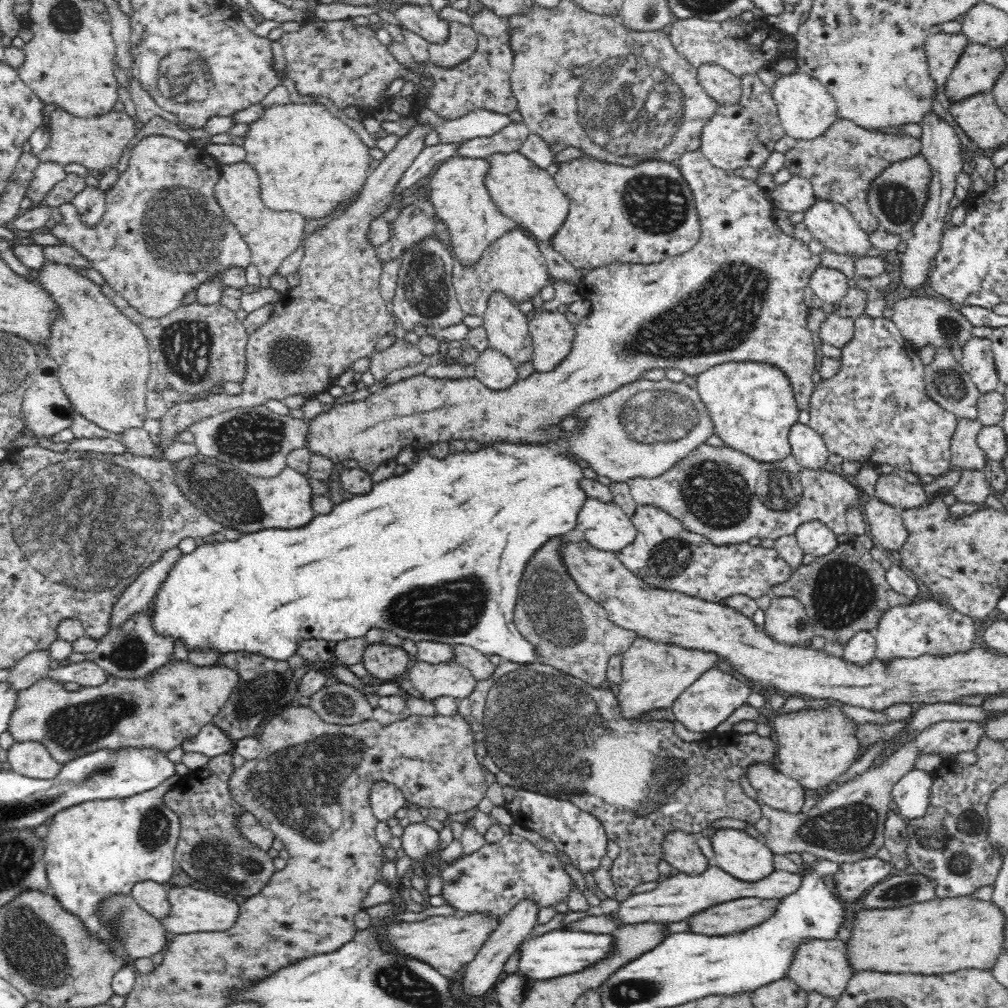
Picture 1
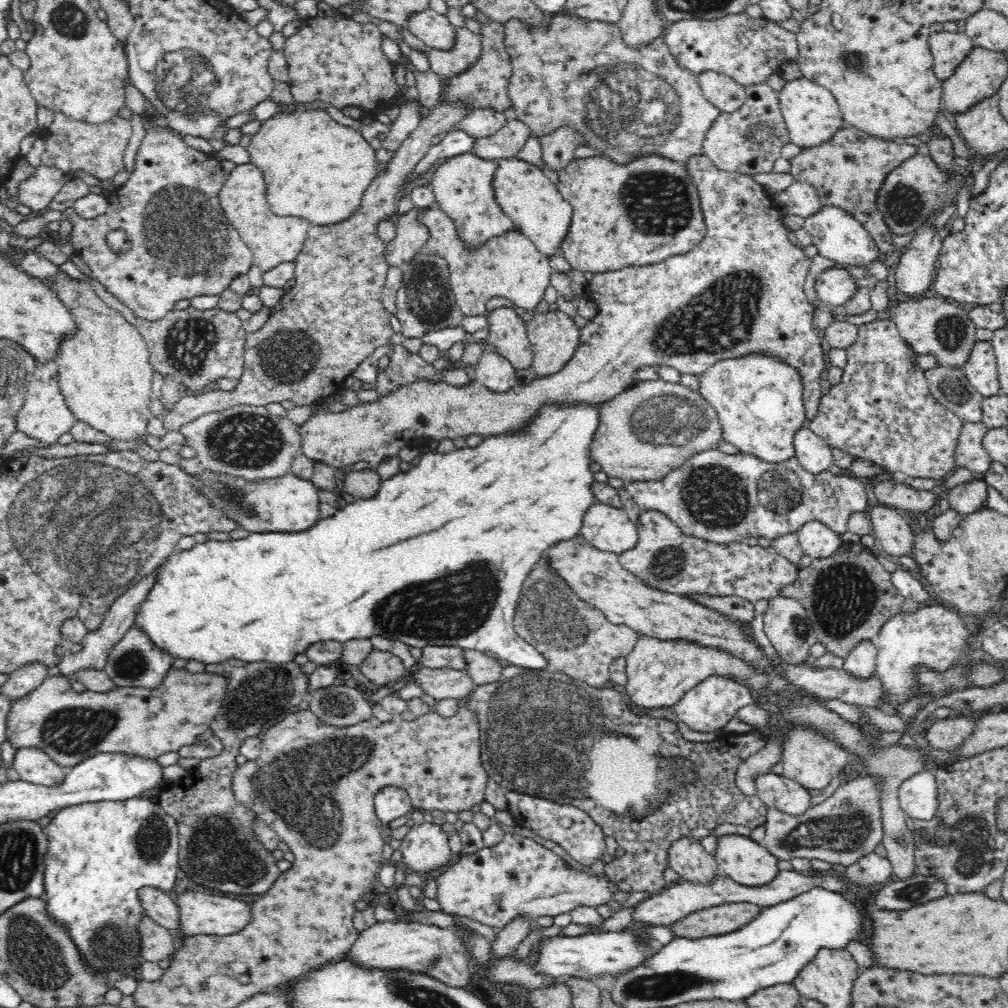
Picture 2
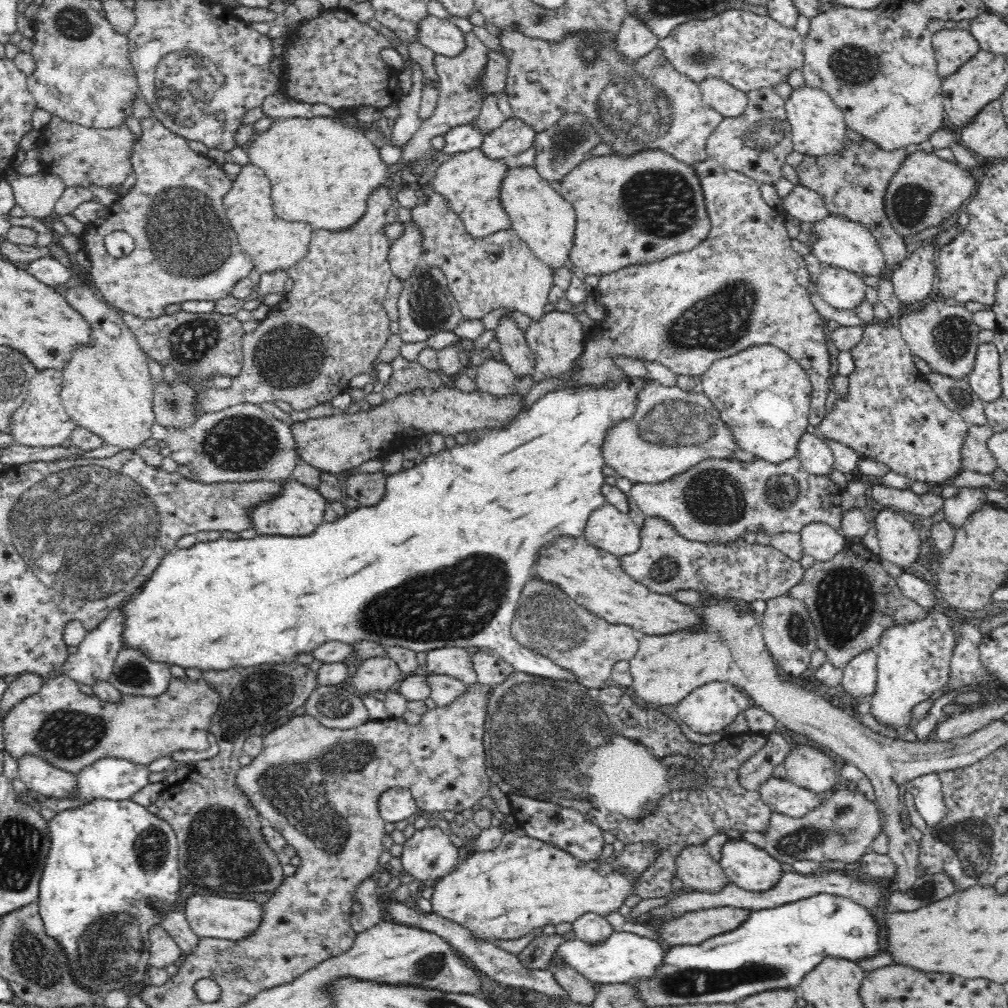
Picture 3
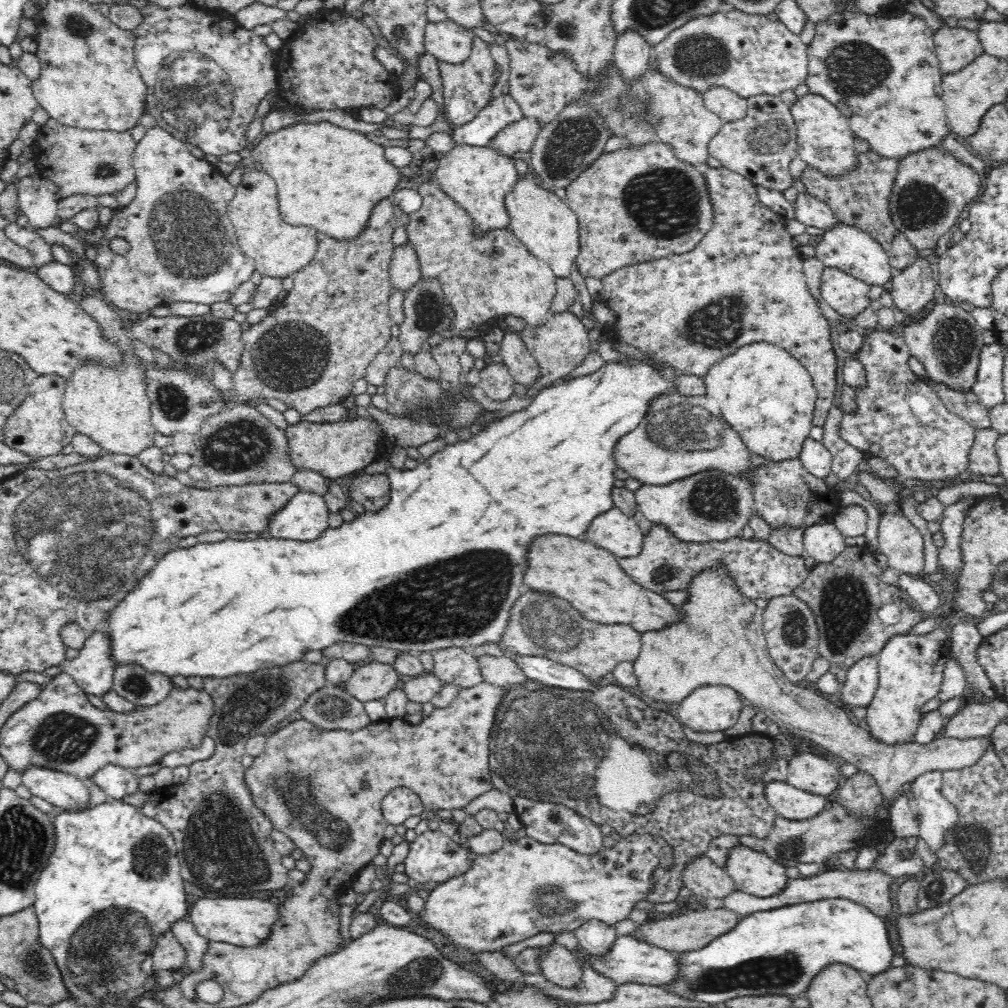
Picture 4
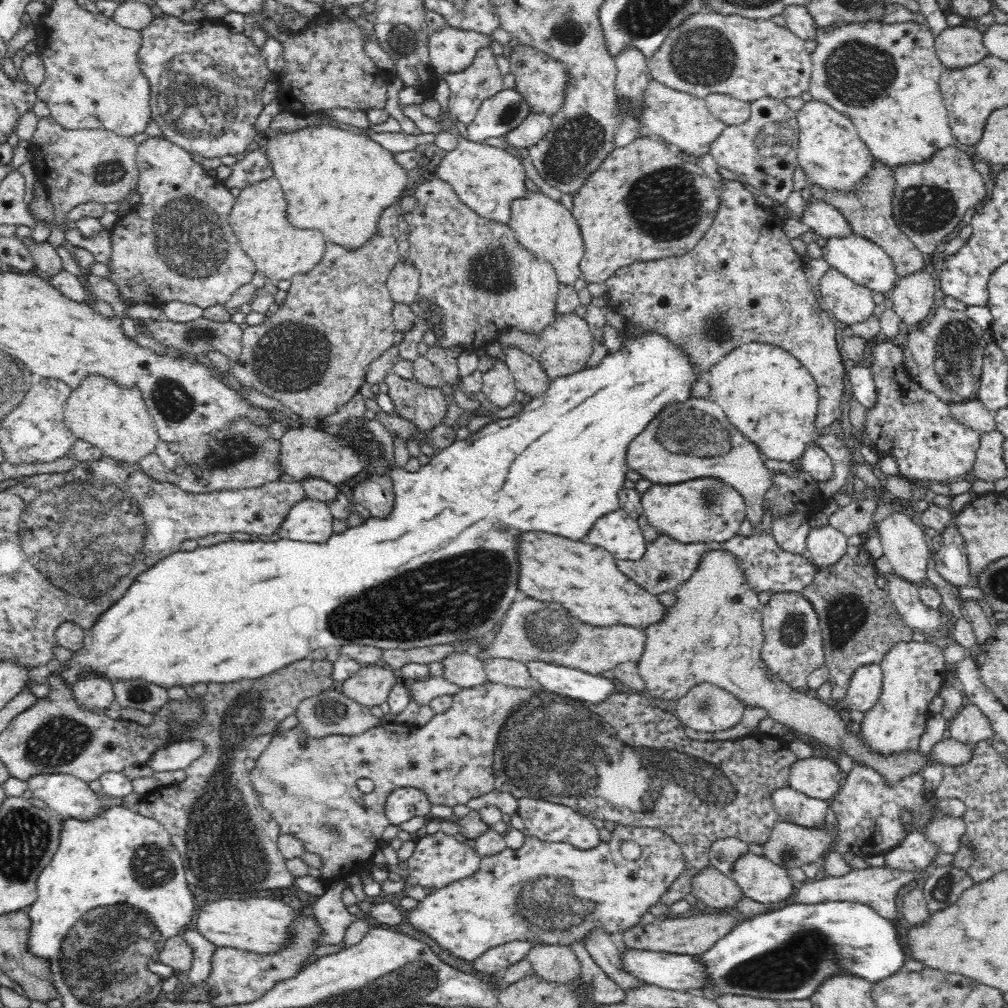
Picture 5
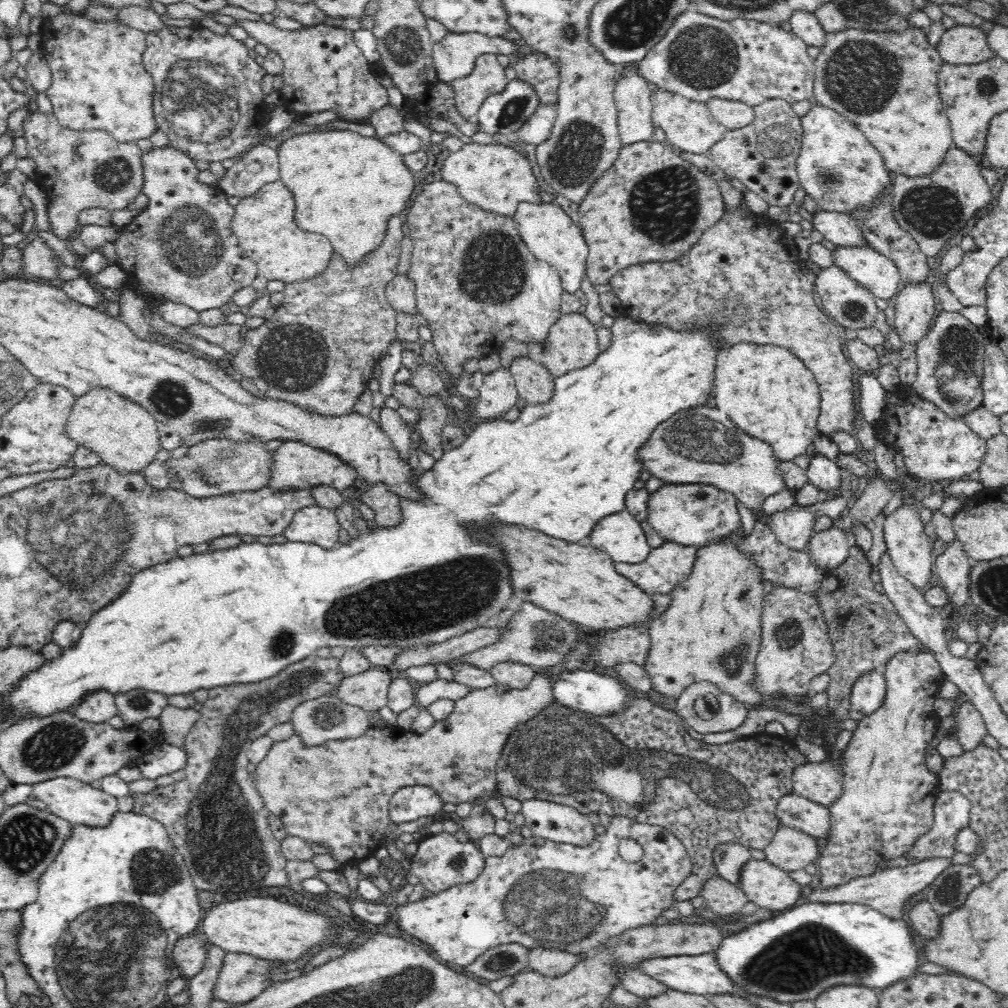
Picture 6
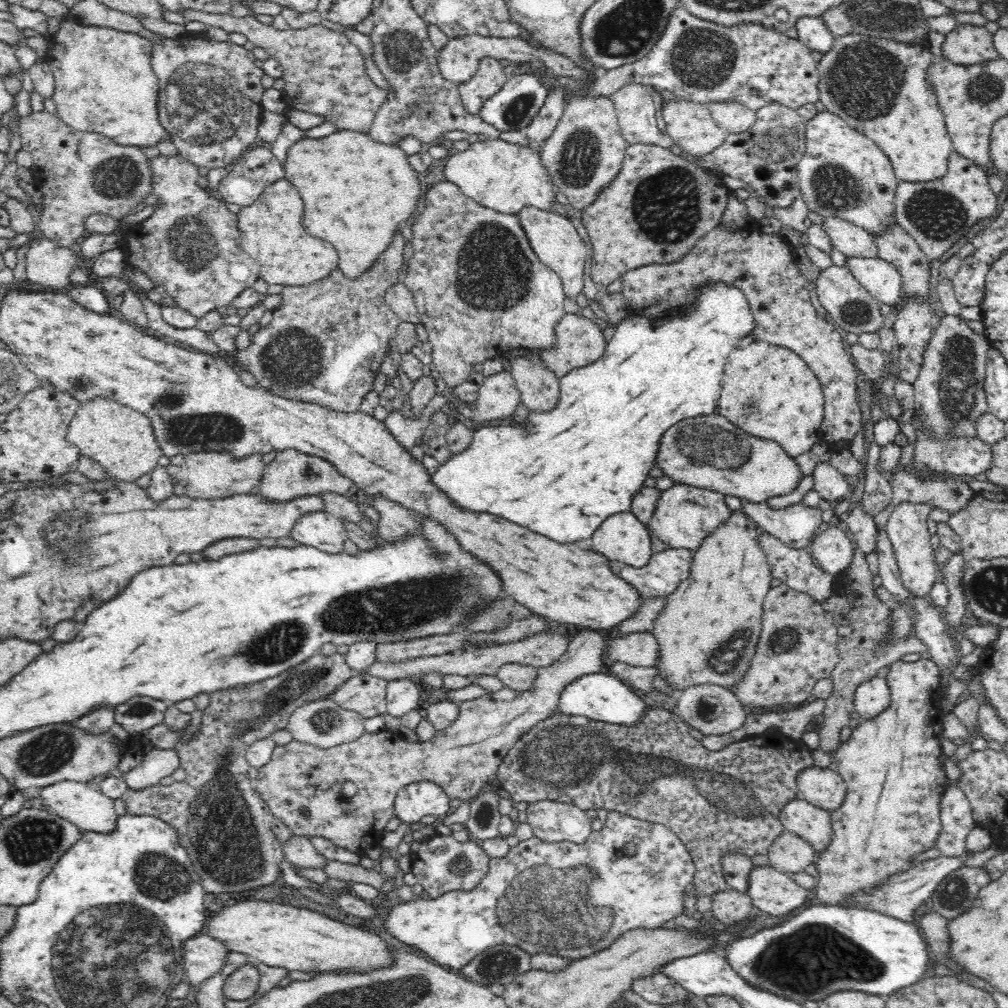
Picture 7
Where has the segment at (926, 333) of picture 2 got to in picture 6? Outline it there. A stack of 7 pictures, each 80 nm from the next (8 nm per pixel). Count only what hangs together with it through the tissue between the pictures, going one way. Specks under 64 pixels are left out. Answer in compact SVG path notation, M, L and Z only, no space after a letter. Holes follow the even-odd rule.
M959 312L937 313L927 335L915 348L918 373L917 380L910 386L914 396L934 404L951 420L964 422L970 412L984 407L982 380L988 341L987 334L978 332L976 325Z

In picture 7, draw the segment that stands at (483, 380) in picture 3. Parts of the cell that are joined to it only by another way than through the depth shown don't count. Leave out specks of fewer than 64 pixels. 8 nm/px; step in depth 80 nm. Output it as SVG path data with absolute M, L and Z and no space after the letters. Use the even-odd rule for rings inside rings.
M503 371L485 378L484 383L480 386L478 399L473 405L466 408L464 404L455 404L455 408L467 419L472 419L472 423L481 423L490 420L512 418L520 402L521 393L516 387L515 378L511 376L510 372Z

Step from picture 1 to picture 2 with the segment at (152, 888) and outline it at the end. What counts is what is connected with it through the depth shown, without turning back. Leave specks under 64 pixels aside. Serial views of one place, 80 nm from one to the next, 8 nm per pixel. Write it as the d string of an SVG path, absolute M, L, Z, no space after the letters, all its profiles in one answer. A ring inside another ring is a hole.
M142 888L140 901L145 912L150 915L150 919L166 928L178 944L182 944L189 937L182 933L179 908L169 894L152 888Z

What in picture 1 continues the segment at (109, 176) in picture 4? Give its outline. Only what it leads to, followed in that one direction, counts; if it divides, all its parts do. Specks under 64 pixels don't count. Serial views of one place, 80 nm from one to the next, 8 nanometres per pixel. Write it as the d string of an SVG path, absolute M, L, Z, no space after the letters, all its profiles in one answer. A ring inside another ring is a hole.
M56 108L51 112L48 127L50 140L48 146L38 156L41 162L56 162L63 167L76 162L98 177L106 174L108 170L114 170L122 158L124 148L135 137L134 120L126 111L112 110L102 116L78 118Z

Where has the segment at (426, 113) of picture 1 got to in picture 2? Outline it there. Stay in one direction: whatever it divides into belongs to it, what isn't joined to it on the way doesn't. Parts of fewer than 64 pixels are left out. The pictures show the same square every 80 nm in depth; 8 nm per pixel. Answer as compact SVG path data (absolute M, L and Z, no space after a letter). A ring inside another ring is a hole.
M493 108L474 109L470 116L463 118L455 128L463 128L474 138L492 136L498 132L507 119L504 113L498 112Z

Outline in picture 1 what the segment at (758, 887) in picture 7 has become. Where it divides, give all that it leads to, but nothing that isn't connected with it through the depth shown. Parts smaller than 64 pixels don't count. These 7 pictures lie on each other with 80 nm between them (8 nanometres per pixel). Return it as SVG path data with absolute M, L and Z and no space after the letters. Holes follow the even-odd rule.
M720 829L712 837L712 863L736 880L759 882L775 872L768 846L740 829Z

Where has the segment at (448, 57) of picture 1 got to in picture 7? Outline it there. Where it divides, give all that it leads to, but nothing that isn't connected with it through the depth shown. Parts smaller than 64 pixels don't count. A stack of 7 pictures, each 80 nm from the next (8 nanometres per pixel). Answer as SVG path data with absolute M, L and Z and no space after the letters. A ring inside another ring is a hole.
M484 57L480 61L480 66L476 74L467 82L458 85L459 95L470 114L478 115L484 103L493 95L496 94L511 77L504 71L504 66L498 59L492 57ZM400 236L392 239L390 246L364 275L357 279L346 279L336 267L325 279L301 287L283 286L282 302L273 310L272 320L258 330L251 345L238 354L241 367L246 369L258 386L276 396L288 397L306 403L321 405L332 411L356 413L365 396L373 390L387 352L390 338L395 338L398 316L390 310L384 300L385 292L398 282L397 278L404 266L405 241Z

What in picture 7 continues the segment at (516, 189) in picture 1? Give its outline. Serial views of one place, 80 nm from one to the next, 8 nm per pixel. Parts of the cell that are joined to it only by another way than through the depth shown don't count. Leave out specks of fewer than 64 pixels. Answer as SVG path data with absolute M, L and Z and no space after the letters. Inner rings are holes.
M524 207L517 217L538 258L560 277L565 297L575 299L578 294L582 293L584 286L584 262L586 262L589 248L580 239L571 219L534 207Z

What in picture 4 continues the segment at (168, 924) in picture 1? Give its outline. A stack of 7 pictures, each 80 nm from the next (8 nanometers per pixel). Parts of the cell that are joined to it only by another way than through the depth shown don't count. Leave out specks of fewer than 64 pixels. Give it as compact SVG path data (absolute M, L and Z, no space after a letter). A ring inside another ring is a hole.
M200 898L189 908L190 923L210 942L256 948L272 936L274 924L280 922L279 906L258 898Z

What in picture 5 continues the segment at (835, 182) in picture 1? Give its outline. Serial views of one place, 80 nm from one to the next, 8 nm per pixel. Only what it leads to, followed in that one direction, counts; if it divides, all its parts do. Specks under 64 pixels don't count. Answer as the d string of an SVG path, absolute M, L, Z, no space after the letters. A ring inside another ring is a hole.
M876 161L873 165L874 170L868 174L868 177L861 180L859 189L855 193L836 193L836 191L826 191L820 187L812 187L811 192L813 197L819 201L835 206L846 217L846 220L849 220L856 235L866 237L884 249L893 260L893 265L900 278L913 275L927 268L927 256L910 240L905 232L902 232L894 220L891 203L895 184L893 170L880 161Z

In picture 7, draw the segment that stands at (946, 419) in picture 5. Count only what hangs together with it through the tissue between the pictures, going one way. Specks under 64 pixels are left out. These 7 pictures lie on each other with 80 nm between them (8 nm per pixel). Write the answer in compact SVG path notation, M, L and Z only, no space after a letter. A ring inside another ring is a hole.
M917 431L917 433L918 440L915 442L915 456L912 458L911 464L914 466L914 469L920 472L950 474L954 477L958 477L960 474L976 476L977 474L986 472L993 465L994 450L986 442L979 440L979 438L937 442L937 440L931 440L929 436L923 436L920 431Z

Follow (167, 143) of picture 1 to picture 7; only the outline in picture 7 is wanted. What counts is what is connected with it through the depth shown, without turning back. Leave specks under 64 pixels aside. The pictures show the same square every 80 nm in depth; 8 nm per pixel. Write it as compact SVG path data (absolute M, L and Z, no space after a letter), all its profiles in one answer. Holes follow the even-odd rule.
M159 155L149 163L154 173L153 194L158 196L162 207L148 219L130 225L120 237L120 247L127 255L128 264L146 272L156 285L164 284L167 296L197 319L220 306L231 307L239 294L253 287L261 273L258 261L241 247L237 215L230 212L224 202L208 197L206 191L198 187L198 167L182 155Z

